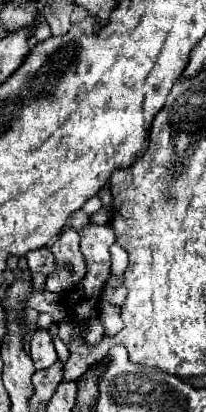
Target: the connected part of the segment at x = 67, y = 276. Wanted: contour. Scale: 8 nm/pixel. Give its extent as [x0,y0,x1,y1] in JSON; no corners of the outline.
[44,227,86,295]

